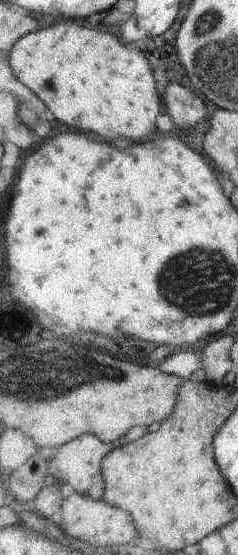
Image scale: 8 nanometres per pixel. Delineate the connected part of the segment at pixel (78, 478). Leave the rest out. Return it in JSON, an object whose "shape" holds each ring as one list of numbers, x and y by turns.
{"shape":[[82,435,57,449,56,457,49,459,49,474,58,484,63,484,67,492,76,492,100,501,104,494,104,478,101,476,101,460,114,448,115,444,106,444,94,435]]}

